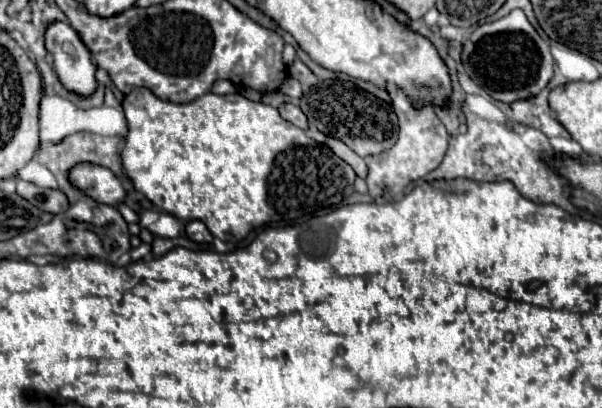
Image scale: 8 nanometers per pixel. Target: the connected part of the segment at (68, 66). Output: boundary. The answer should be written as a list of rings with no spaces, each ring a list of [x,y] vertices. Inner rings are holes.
[[[68,22],[50,24],[46,28],[46,50],[54,56],[54,70],[60,82],[82,96],[88,96],[96,90],[96,66],[92,64],[90,50],[82,44],[82,38]]]

